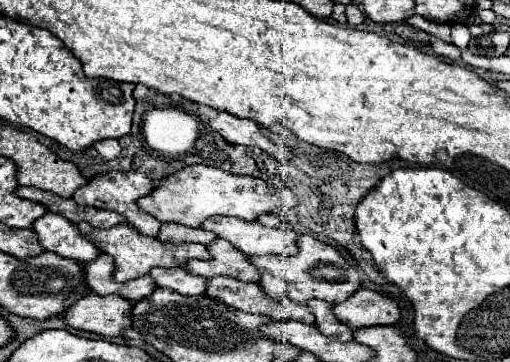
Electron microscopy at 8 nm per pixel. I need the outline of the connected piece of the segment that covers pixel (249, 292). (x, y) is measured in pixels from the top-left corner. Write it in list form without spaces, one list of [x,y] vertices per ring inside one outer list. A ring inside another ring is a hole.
[[[210,277],[206,283],[206,295],[212,299],[222,299],[226,305],[236,307],[246,313],[264,315],[270,319],[298,319],[302,323],[314,323],[314,315],[300,303],[290,299],[268,299],[258,283],[242,283],[232,277]]]

